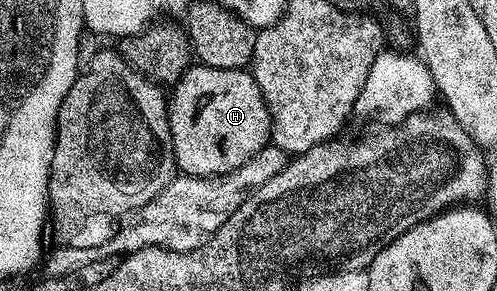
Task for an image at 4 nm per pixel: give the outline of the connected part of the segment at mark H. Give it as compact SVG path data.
M199 62L185 67L167 97L168 126L172 153L176 159L176 167L186 176L221 176L227 172L238 170L242 162L250 162L258 150L270 143L272 123L266 102L262 98L262 90L258 90L258 82L251 71L242 68L222 70L214 66L206 66Z

